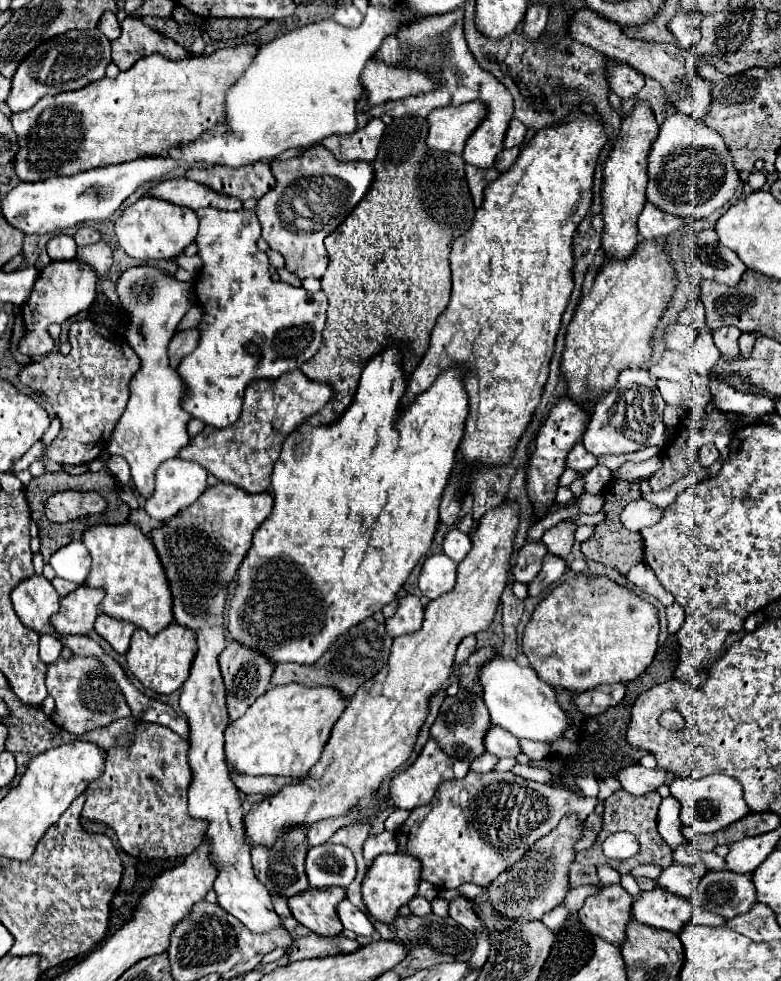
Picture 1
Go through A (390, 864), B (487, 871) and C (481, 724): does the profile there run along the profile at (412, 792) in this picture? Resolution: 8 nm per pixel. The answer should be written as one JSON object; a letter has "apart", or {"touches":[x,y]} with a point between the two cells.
{"A":"apart","B":{"touches":[433,794]},"C":{"touches":[446,754]}}

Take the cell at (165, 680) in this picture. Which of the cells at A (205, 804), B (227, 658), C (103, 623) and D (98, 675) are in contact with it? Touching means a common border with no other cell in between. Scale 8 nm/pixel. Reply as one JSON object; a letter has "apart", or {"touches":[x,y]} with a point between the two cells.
{"A":{"touches":[195,652]},"B":"apart","C":{"touches":[130,641]},"D":"apart"}

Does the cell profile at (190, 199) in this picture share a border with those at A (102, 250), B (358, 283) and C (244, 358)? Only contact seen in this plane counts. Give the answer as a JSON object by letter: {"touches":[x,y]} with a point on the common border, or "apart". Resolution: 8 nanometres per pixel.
{"A":"apart","B":"apart","C":{"touches":[219,209]}}

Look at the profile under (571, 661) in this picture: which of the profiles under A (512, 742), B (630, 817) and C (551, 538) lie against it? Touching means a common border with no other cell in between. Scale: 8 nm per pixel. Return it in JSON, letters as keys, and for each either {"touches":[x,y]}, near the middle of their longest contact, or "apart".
{"A":"apart","B":"apart","C":"apart"}

